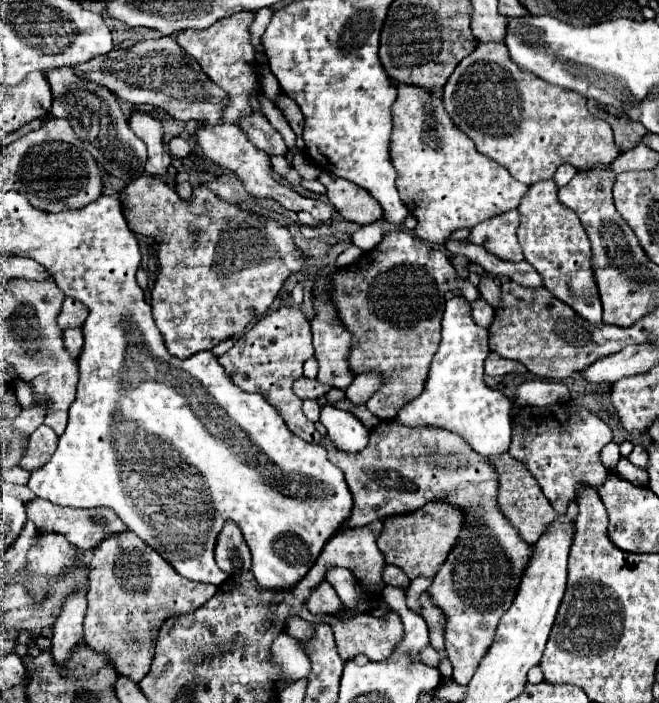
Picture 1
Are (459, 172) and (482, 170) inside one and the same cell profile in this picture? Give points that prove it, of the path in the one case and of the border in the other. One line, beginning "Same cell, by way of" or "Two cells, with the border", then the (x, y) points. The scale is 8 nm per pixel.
Same cell, by way of (471, 168)

